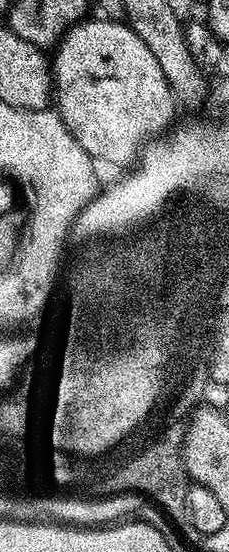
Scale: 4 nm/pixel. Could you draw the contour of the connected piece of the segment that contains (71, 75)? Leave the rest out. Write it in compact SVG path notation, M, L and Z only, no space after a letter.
M121 20L89 21L69 27L56 47L57 59L51 62L55 106L57 102L59 116L71 136L93 159L125 166L138 157L139 144L170 129L175 99L159 60L151 56L147 44L128 24Z

